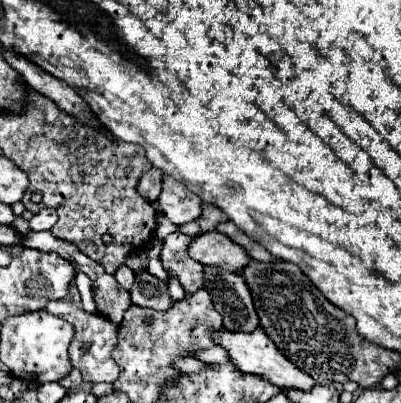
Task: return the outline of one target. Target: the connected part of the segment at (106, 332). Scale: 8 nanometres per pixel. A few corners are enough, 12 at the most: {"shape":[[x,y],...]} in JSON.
{"shape":[[65,299],[49,313],[75,327],[71,365],[83,381],[113,383],[117,325]]}

